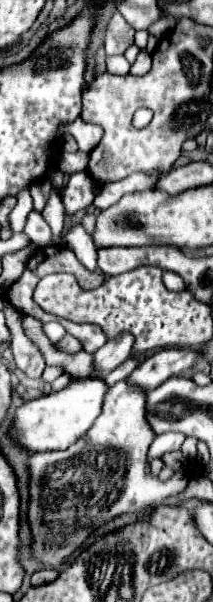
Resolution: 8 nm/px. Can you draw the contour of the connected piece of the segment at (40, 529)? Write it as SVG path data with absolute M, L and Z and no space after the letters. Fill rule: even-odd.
M126 381L116 383L106 393L106 405L102 407L102 415L96 419L94 427L78 439L74 445L70 445L64 451L46 451L46 453L34 453L28 461L30 467L30 523L34 533L34 545L32 551L38 561L58 567L58 563L70 555L76 547L82 545L82 541L92 529L100 527L104 521L126 513L126 511L140 511L146 507L160 505L172 495L178 495L183 491L188 478L184 472L176 472L169 483L162 483L158 477L150 473L148 463L148 449L154 441L156 433L152 431L148 419L146 419L146 391L142 391L136 385L130 385Z

